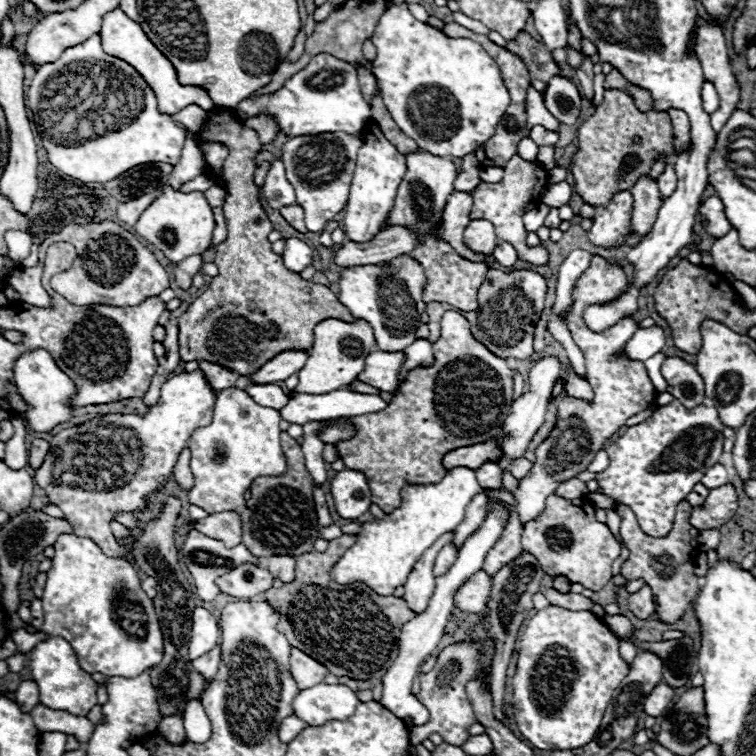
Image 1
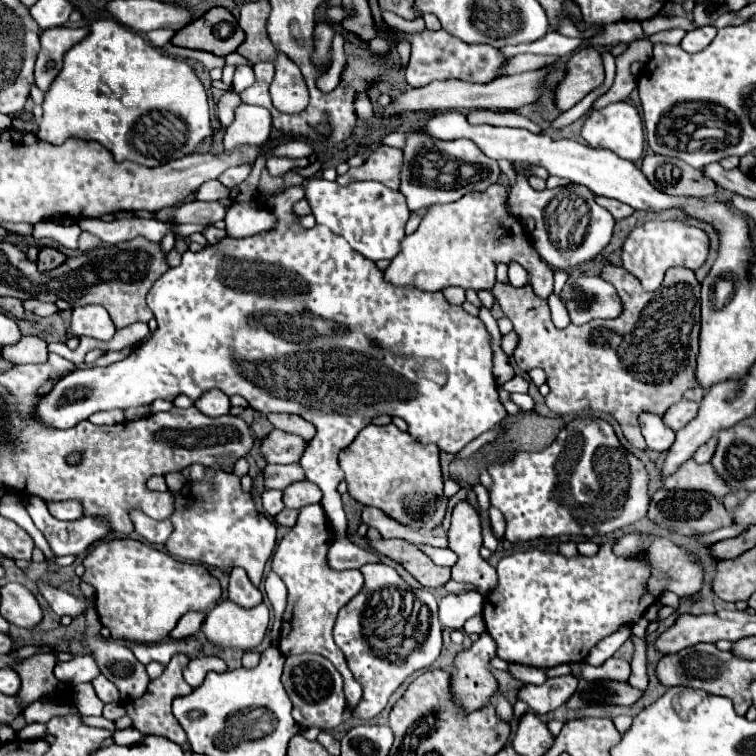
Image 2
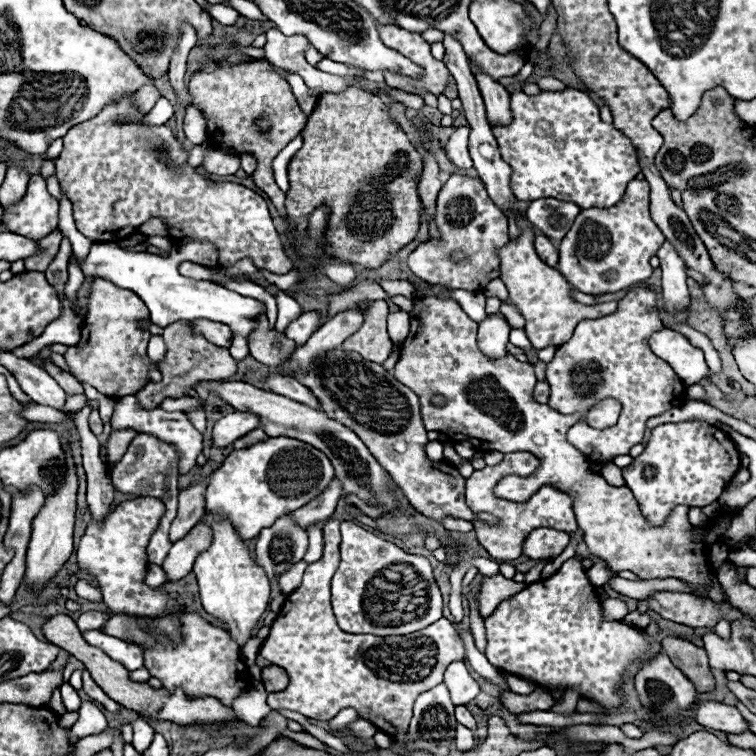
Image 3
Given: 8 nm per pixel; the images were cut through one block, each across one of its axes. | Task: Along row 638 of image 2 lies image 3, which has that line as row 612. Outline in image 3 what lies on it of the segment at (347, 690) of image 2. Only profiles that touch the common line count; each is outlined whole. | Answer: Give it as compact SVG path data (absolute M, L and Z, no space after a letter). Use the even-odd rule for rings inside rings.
M328 520L322 532L324 532L324 556L318 562L308 564L302 586L286 598L282 610L278 612L278 618L270 626L270 634L266 642L260 648L260 654L272 664L284 668L290 678L288 686L282 692L268 694L268 704L270 708L294 710L316 720L330 720L342 708L356 708L364 720L370 720L376 728L380 728L392 738L394 746L390 750L396 754L402 754L402 748L396 748L396 740L402 740L406 736L406 730L412 718L414 700L422 692L442 684L444 672L452 662L464 660L462 640L456 634L456 624L452 624L446 618L440 618L428 628L408 636L384 638L374 634L348 634L340 630L330 604L330 580L340 564L340 520Z

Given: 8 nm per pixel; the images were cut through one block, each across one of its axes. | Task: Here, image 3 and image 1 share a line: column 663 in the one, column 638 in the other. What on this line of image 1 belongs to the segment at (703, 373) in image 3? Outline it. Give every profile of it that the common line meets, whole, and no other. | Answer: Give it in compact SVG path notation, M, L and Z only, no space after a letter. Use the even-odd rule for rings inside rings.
M650 326L636 330L634 336L626 342L624 350L632 360L648 360L656 352L660 352L664 344L666 344L664 330L660 326Z

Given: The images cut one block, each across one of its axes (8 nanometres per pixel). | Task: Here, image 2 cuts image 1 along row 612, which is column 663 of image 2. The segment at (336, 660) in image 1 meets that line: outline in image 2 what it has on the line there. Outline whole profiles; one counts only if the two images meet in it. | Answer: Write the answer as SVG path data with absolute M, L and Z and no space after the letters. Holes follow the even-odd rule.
M612 264L604 266L602 278L618 286L618 294L624 300L626 310L618 320L594 320L586 326L568 324L566 330L558 330L552 324L548 300L538 298L530 286L514 288L510 284L496 282L490 292L514 324L514 332L520 336L514 352L516 364L526 372L542 368L548 374L548 408L560 416L582 410L606 412L620 422L630 444L644 450L646 442L640 434L638 414L642 410L664 414L672 404L682 400L682 394L688 388L698 386L696 358L700 340L700 282L692 270L670 268L662 286L656 292L646 292L638 278ZM658 360L662 360L662 372L670 372L670 380L666 382L664 378L662 384L650 384L656 382L652 372L658 372Z

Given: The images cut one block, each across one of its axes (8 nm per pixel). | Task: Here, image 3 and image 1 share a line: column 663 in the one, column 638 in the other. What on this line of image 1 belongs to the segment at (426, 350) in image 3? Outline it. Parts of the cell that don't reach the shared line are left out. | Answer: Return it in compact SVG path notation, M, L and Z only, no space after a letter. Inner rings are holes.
M686 500L678 504L674 526L664 538L652 538L644 534L636 522L634 512L626 504L616 504L614 510L620 516L620 536L630 552L628 560L622 564L620 574L626 580L642 578L652 588L656 612L660 620L666 620L666 622L678 620L690 606L692 598L698 594L698 576L694 574L694 566L696 566L696 554L700 550L700 542L698 542L700 532L688 522L692 514L692 506Z

